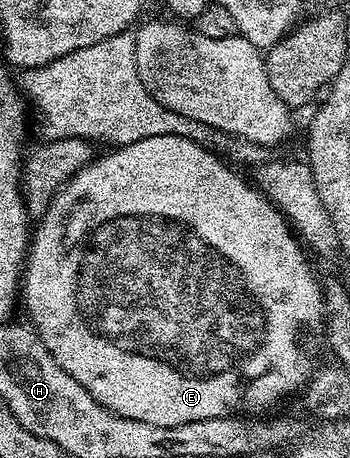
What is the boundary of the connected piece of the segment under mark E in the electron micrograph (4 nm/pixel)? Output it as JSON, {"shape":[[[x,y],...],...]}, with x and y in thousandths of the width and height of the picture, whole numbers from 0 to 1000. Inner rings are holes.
{"shape":[[[429,297],[429,306],[394,306],[369,319],[334,319],[309,334],[320,336],[291,338],[289,334],[266,345],[246,367],[229,371],[169,415],[149,443],[140,445],[123,476],[111,478],[106,493],[114,496],[106,502],[100,496],[97,509],[89,513],[74,574],[63,592],[63,664],[66,670],[71,664],[80,672],[80,686],[91,692],[86,697],[89,710],[120,742],[120,751],[131,751],[131,760],[180,808],[200,812],[200,821],[211,821],[211,830],[223,830],[223,838],[234,838],[234,847],[246,847],[263,858],[280,882],[291,882],[311,900],[334,904],[343,913],[406,917],[417,926],[440,926],[443,930],[494,930],[497,926],[543,926],[554,917],[600,917],[603,913],[646,913],[694,904],[720,908],[734,900],[774,897],[766,893],[797,869],[840,858],[846,849],[854,854],[894,814],[891,782],[880,775],[877,760],[857,749],[857,727],[866,725],[869,712],[909,710],[911,714],[926,701],[926,638],[917,618],[911,614],[903,618],[903,598],[891,592],[877,559],[869,557],[869,550],[874,552],[871,539],[863,535],[860,522],[840,509],[823,476],[814,474],[797,450],[789,450],[754,424],[754,417],[723,404],[709,389],[703,393],[691,382],[671,380],[637,354],[643,352],[637,343],[620,341],[609,330],[580,319],[569,319],[563,310],[546,310],[537,301],[520,297]]]}

